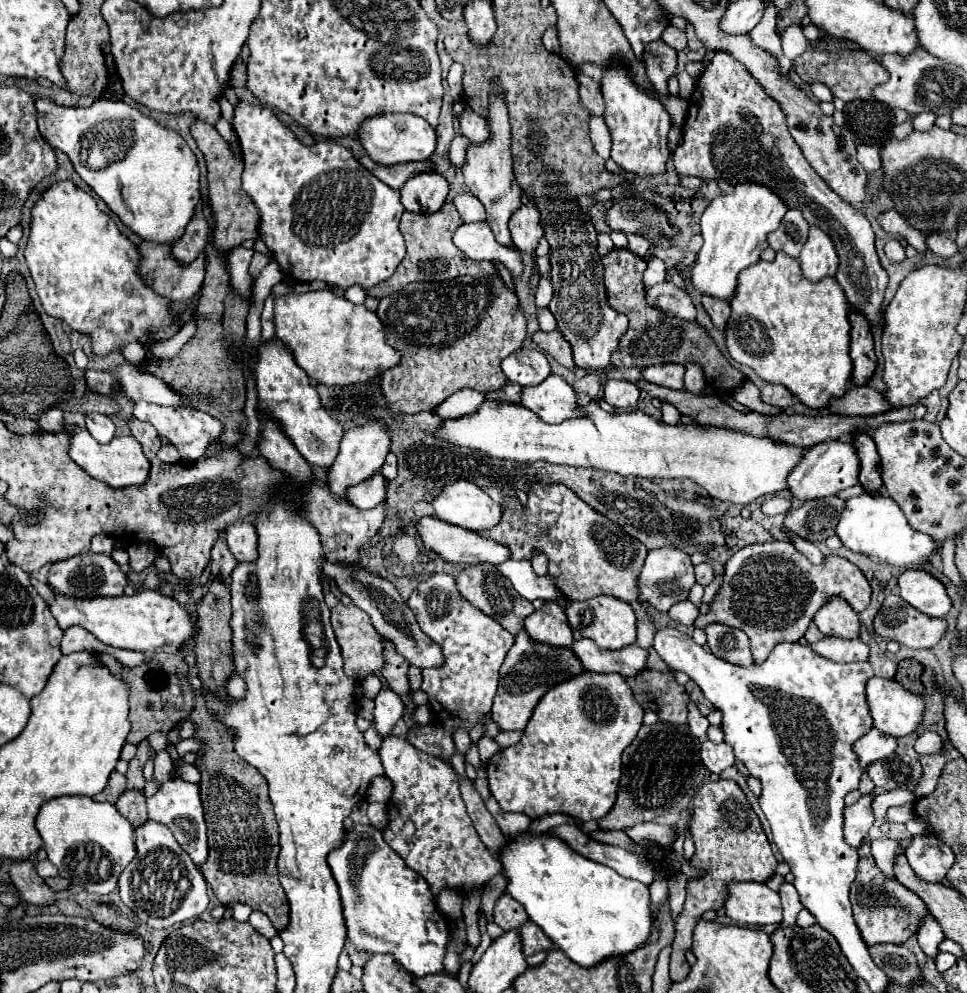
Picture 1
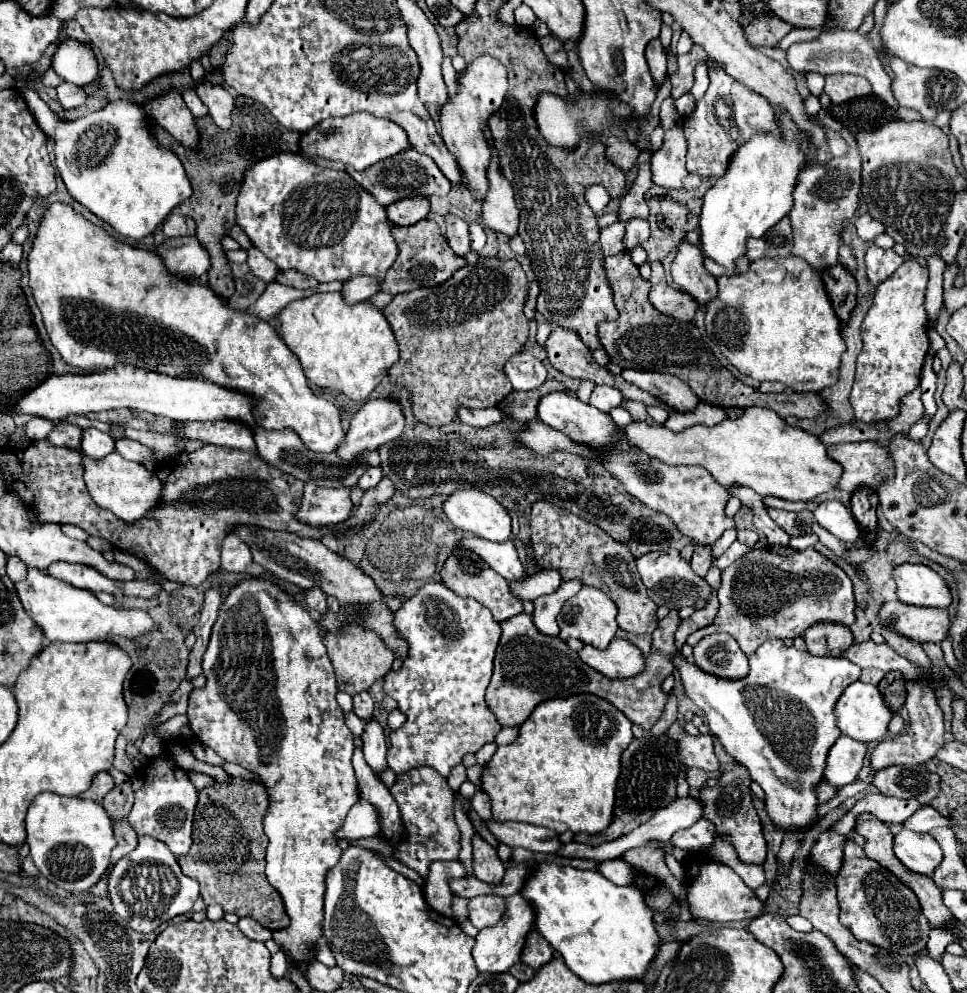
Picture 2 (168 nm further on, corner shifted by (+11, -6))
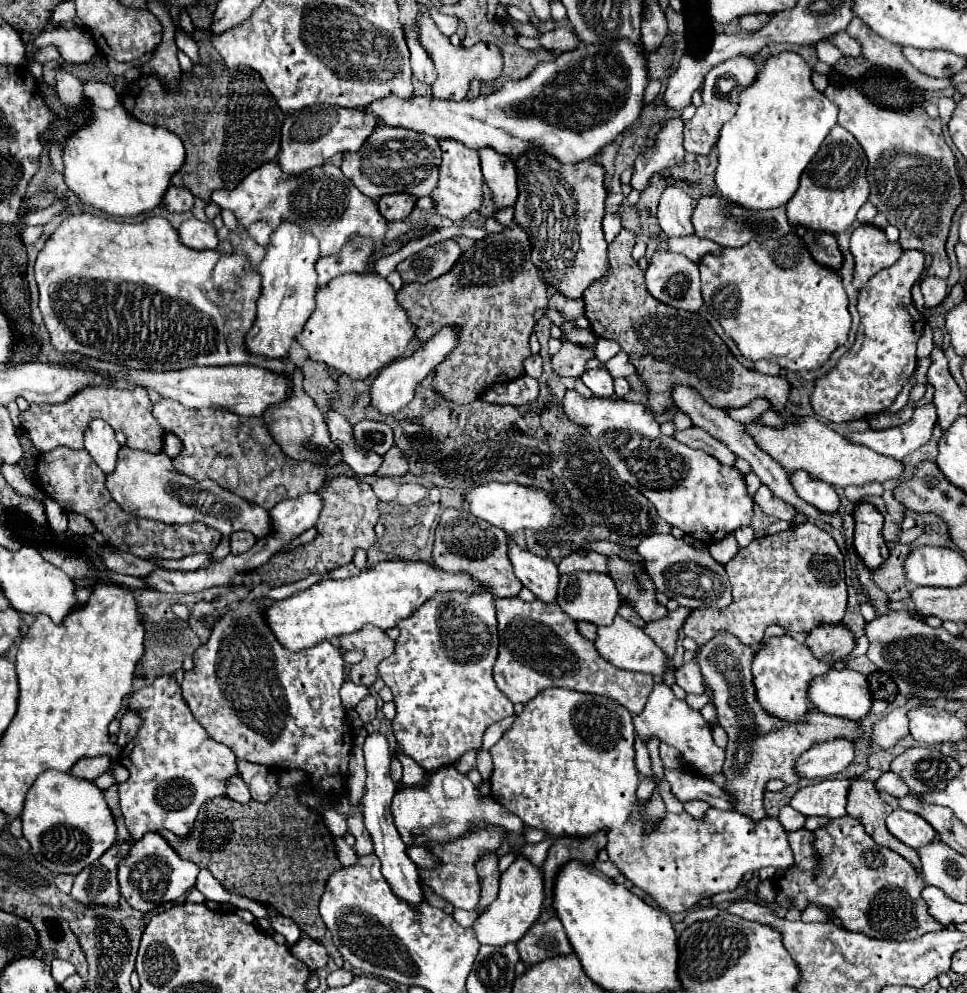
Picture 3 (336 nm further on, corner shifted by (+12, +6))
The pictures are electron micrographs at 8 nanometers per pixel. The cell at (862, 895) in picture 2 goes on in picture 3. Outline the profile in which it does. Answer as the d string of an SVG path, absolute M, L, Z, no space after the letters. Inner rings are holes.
M851 816L831 818L827 826L817 828L813 834L815 834L815 852L819 856L817 868L799 870L799 866L793 864L779 880L773 880L777 890L775 900L779 906L783 908L795 906L799 912L803 912L809 904L825 906L831 910L833 918L837 918L845 930L861 932L865 936L879 938L879 940L911 940L933 930L943 930L943 926L939 928L937 922L931 918L927 904L921 898L921 890L925 888L921 874L903 856L879 846L863 830L863 824L857 818Z

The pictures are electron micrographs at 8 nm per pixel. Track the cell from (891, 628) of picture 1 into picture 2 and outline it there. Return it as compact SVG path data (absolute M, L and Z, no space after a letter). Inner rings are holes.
M898 600L886 602L880 608L878 618L882 626L888 626L890 630L904 634L904 638L918 644L924 644L924 642L940 644L946 638L950 628L950 618L946 610L908 606Z

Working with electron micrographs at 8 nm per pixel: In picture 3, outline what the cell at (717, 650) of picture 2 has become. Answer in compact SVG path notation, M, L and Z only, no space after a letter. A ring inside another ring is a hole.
M717 634L697 652L701 674L713 688L713 704L719 712L719 724L729 736L727 760L723 766L723 774L729 780L725 790L735 794L737 812L747 814L753 820L761 820L765 818L763 792L769 780L779 776L785 784L799 782L801 778L795 776L793 764L805 750L809 750L817 742L827 742L835 738L847 738L851 742L857 742L859 738L863 738L863 730L859 722L851 722L849 718L835 718L823 712L807 712L803 722L787 722L767 714L767 710L763 712L759 700L755 698L751 658L753 652L731 634Z

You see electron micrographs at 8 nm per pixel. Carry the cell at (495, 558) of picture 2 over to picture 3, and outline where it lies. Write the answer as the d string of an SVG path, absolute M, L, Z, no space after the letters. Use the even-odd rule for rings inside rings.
M509 540L509 556L521 584L529 588L537 596L537 600L553 604L557 598L557 584L559 584L557 564L529 550L521 550L513 540Z

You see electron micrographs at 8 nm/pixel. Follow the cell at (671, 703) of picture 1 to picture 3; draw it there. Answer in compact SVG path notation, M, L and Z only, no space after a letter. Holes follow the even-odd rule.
M515 598L495 600L499 620L499 658L493 674L499 690L511 698L513 704L529 702L545 688L567 688L597 696L607 696L625 706L631 714L639 714L653 690L653 676L641 672L619 670L605 658L599 658L595 644L583 638L577 622L571 622L557 604L543 604L539 600L523 602Z

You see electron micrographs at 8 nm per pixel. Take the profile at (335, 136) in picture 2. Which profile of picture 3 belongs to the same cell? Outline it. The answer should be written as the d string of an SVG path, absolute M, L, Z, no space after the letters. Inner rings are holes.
M329 104L297 110L295 114L289 114L283 122L281 148L277 154L279 168L289 176L297 176L305 170L311 170L313 166L323 166L325 160L335 154L359 150L375 126L377 122L367 110L341 108Z

